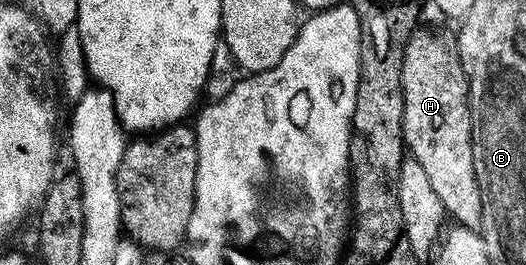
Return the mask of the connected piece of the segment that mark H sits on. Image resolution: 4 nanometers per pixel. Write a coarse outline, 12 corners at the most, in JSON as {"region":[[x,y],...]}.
{"region":[[419,27],[402,138],[451,221],[477,229],[470,83],[451,32]]}

